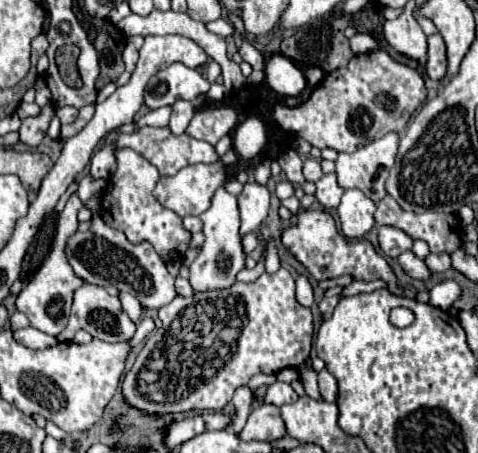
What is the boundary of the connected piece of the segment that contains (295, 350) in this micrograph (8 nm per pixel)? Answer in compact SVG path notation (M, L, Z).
M283 267L275 273L263 273L253 283L233 283L227 289L195 293L191 297L177 295L169 305L159 309L159 319L163 321L161 329L149 335L131 371L123 379L123 399L129 407L135 407L147 415L207 409L221 411L231 401L235 389L247 385L253 375L275 375L285 367L297 369L305 393L313 399L321 399L317 389L317 371L313 367L305 367L313 343L313 315L311 309L297 303L295 279Z

